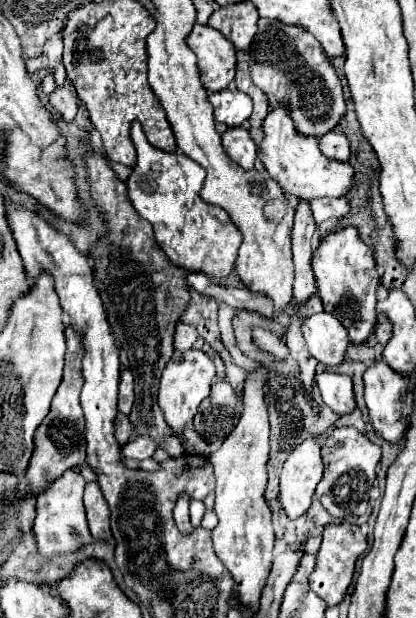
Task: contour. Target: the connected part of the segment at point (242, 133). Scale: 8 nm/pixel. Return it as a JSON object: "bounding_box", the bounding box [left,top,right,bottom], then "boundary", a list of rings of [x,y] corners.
{"bounding_box":[222,127,256,171],"boundary":[[[234,127],[222,133],[222,147],[228,153],[228,157],[238,163],[242,169],[250,171],[256,161],[256,143],[250,137],[248,129]]]}

